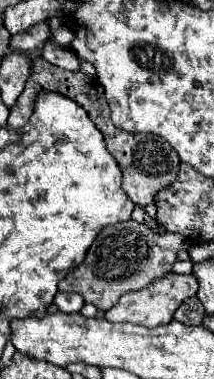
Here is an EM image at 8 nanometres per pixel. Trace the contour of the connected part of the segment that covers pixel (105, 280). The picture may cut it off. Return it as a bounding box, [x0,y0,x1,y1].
[59,221,189,311]

